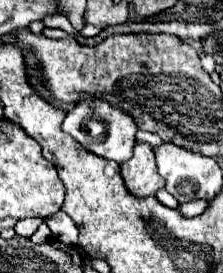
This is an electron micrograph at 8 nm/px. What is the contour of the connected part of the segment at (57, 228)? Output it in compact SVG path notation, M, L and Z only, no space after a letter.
M56 212L54 216L48 216L46 218L46 224L48 228L52 230L52 236L56 240L60 240L62 244L68 244L68 246L76 246L76 240L78 240L78 230L74 226L74 222L68 218L66 212Z

